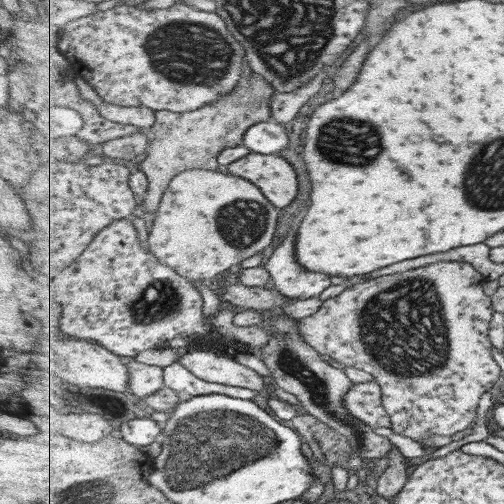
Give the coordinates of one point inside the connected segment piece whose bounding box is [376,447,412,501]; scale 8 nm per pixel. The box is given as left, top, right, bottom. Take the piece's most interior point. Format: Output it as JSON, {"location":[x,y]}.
{"location":[395,477]}

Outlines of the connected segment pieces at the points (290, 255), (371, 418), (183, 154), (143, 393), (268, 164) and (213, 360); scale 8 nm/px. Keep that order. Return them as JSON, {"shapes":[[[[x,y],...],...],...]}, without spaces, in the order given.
{"shapes":[[[[297,236],[285,238],[283,246],[278,246],[273,250],[262,267],[269,272],[270,283],[280,292],[281,296],[291,298],[294,301],[319,297],[331,286],[331,275],[309,272],[305,266],[301,266],[297,260],[297,254],[295,254],[295,240],[297,240]]],[[[377,380],[353,383],[344,405],[352,416],[367,426],[392,429],[392,420],[382,401],[382,385]]],[[[253,76],[253,82],[249,78],[243,78],[243,84],[239,84],[239,88],[235,90],[235,96],[224,96],[218,98],[214,102],[210,102],[199,108],[197,111],[177,113],[170,111],[157,111],[156,123],[149,128],[154,134],[149,149],[148,155],[139,164],[142,171],[151,180],[151,186],[145,194],[145,198],[141,198],[141,203],[146,212],[156,213],[164,192],[168,190],[170,182],[182,172],[191,170],[192,168],[201,168],[205,170],[215,171],[219,168],[218,156],[227,148],[235,148],[243,142],[243,134],[254,124],[260,122],[273,121],[273,113],[271,113],[270,100],[275,94],[275,90],[261,78]]],[[[135,360],[129,364],[130,390],[138,397],[145,400],[164,387],[163,368],[149,366]]],[[[252,152],[232,162],[227,168],[231,174],[259,184],[263,194],[279,208],[289,206],[299,194],[297,174],[293,166],[281,156]]],[[[186,345],[176,349],[179,363],[189,369],[191,373],[207,382],[250,388],[260,394],[269,394],[270,386],[255,370],[229,359],[223,354]]]]}

